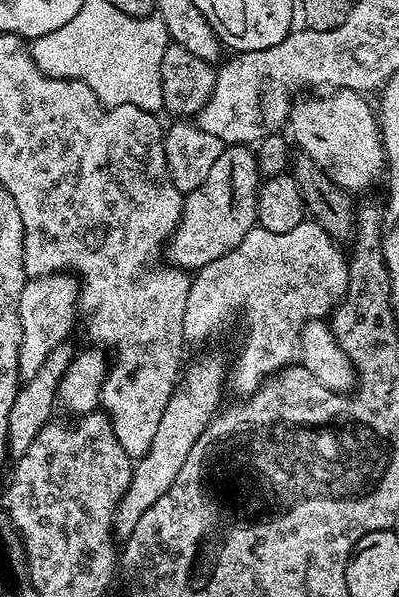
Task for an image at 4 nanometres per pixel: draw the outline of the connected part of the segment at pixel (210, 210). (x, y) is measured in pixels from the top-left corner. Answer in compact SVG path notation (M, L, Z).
M244 144L225 147L219 159L212 164L204 184L183 197L178 227L164 247L165 261L179 266L181 270L193 272L232 252L232 248L248 236L258 221L259 185L260 173L255 153Z

